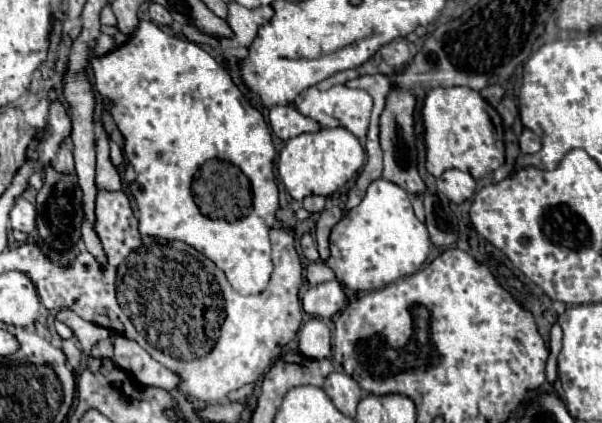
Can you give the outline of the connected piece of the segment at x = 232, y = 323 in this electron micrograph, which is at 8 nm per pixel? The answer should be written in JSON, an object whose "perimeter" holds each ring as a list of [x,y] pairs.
{"perimeter":[[[271,229],[271,245],[273,245],[273,275],[269,287],[261,295],[239,295],[231,289],[225,275],[215,271],[215,279],[221,285],[225,299],[225,321],[221,327],[221,335],[209,355],[203,359],[175,363],[175,359],[167,359],[175,371],[179,371],[181,383],[177,391],[197,397],[205,403],[219,403],[227,397],[227,393],[261,379],[261,375],[269,369],[273,359],[279,359],[281,349],[297,335],[303,321],[303,305],[299,297],[299,289],[303,285],[303,265],[295,247],[295,239],[283,229]]]}

